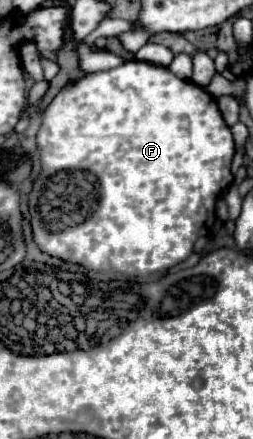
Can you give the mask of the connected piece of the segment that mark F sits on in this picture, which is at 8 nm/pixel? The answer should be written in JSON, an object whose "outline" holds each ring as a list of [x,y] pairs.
{"outline":[[[125,61],[123,65],[107,71],[97,71],[89,73],[73,85],[63,87],[47,111],[43,113],[41,129],[37,133],[37,147],[39,147],[39,157],[41,157],[41,173],[33,181],[33,189],[29,193],[29,213],[31,213],[31,231],[33,231],[33,241],[37,247],[51,255],[57,257],[65,263],[75,263],[83,265],[87,269],[95,271],[115,271],[115,273],[125,273],[125,275],[135,275],[135,277],[145,277],[151,273],[159,273],[163,269],[169,269],[181,261],[185,261],[191,251],[193,243],[197,237],[207,235],[207,227],[211,227],[215,219],[215,203],[219,195],[233,183],[233,173],[231,173],[231,161],[235,155],[235,143],[231,129],[225,125],[221,111],[217,107],[217,101],[211,93],[207,93],[203,87],[195,85],[193,81],[185,81],[175,77],[167,67],[163,65],[153,65],[145,61]]]}

